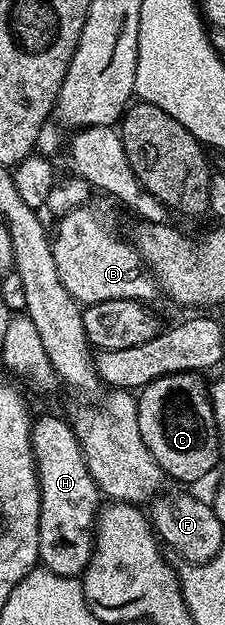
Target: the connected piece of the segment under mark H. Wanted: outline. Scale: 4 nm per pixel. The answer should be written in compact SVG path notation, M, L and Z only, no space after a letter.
M42 415L30 424L30 440L34 450L34 460L38 470L38 484L40 485L40 545L38 557L45 570L57 575L81 576L90 559L94 556L94 533L100 510L100 492L88 465L84 461L84 453L80 441L76 437L73 426L66 423L58 415Z

